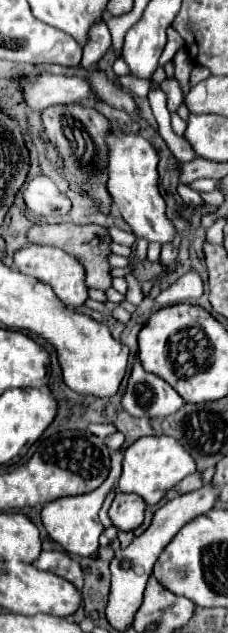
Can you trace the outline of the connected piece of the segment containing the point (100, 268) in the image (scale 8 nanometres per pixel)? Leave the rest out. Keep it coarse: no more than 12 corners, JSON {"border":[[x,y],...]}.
{"border":[[35,225],[27,239],[73,253],[87,285],[107,291],[109,231],[99,225]]}

